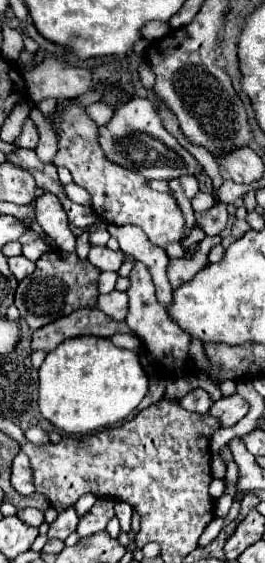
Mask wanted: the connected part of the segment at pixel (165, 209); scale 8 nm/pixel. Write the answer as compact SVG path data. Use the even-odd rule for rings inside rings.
M66 107L54 165L64 165L72 173L74 183L88 189L92 195L92 207L104 221L112 225L138 225L146 233L148 241L156 247L180 243L186 235L186 221L176 199L170 193L160 193L146 187L146 179L142 175L116 167L116 163L108 163L100 147L96 147L96 131L98 127L86 117L84 107Z

